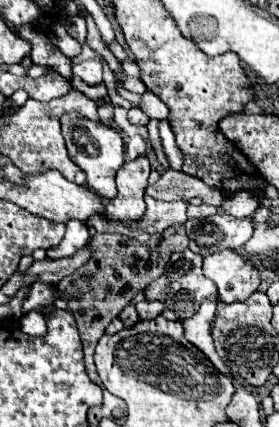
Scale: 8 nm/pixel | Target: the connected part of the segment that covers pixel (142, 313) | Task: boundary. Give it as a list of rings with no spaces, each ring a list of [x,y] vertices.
[[[147,299],[141,301],[141,303],[133,303],[133,305],[137,307],[139,319],[155,319],[165,309],[163,303],[159,303],[159,301],[147,301]]]

